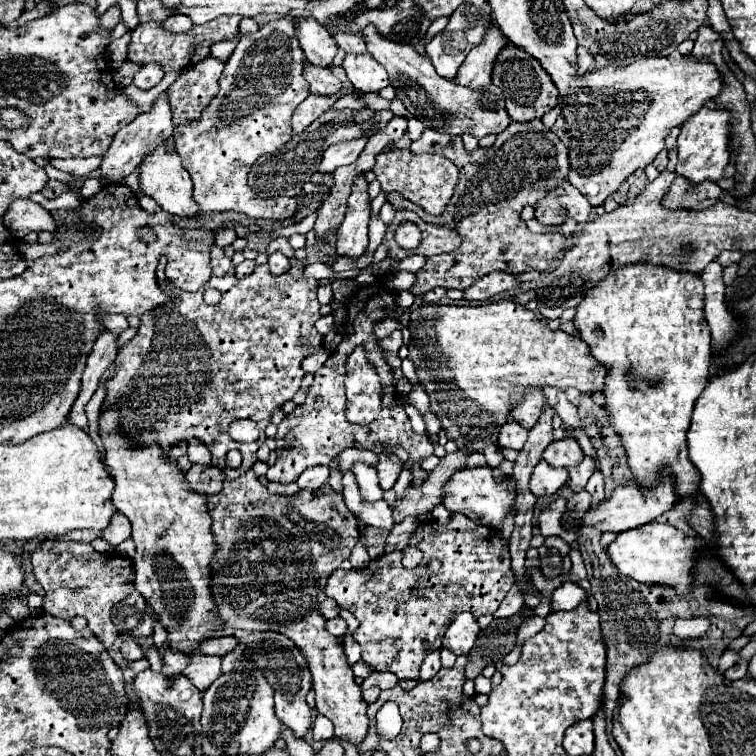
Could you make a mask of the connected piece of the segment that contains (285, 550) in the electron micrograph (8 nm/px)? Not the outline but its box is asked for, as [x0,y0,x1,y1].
[208,471,368,743]

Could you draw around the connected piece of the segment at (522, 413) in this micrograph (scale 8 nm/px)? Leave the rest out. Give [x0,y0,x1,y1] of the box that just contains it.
[510,389,546,429]

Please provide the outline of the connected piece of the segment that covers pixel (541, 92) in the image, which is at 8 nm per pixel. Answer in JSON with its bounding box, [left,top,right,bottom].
[492,43,558,121]

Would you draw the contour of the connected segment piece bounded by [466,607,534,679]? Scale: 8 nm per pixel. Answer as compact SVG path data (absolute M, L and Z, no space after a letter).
M522 607L520 613L508 619L494 619L486 629L476 637L472 651L468 653L466 679L476 679L486 665L496 665L502 661L516 645L518 627L534 615L532 609Z

